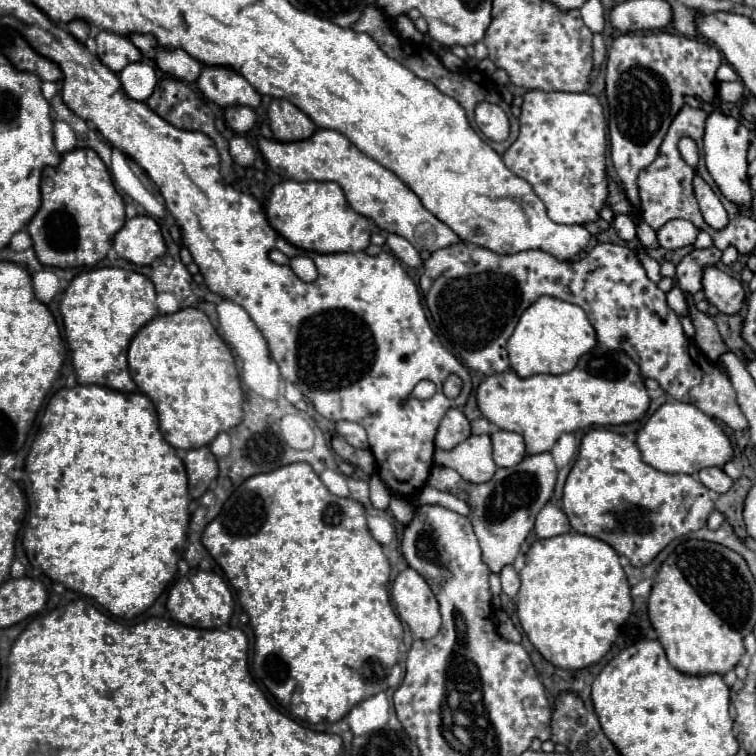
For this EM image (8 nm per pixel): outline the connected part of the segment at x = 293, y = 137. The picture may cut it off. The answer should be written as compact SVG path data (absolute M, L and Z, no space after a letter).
M273 99L269 105L269 125L277 141L301 141L315 133L315 123L287 99Z

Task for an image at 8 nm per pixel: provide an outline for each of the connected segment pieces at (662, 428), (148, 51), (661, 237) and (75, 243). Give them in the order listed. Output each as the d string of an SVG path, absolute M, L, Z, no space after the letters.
M681 401L663 403L637 431L635 445L641 451L641 459L663 473L693 475L703 467L723 467L723 463L733 457L731 441L715 419L705 415L695 405Z
M131 33L129 39L145 57L153 59L163 73L183 79L185 83L197 81L197 77L201 73L201 63L197 59L189 57L183 49L165 49L165 47L157 45L153 35Z
M671 219L657 231L657 241L663 249L679 249L695 243L699 229L685 219Z
M73 149L57 167L45 167L41 177L43 203L29 221L33 249L45 267L93 267L105 259L115 233L125 223L125 203L117 193L105 163L93 149Z

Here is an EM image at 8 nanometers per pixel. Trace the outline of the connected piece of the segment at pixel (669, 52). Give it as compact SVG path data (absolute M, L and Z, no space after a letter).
M657 31L649 35L621 35L617 37L609 51L607 51L607 101L609 101L609 141L611 141L611 159L620 180L620 185L631 203L633 213L629 217L633 223L639 221L639 189L637 189L637 175L653 163L657 157L659 145L673 121L673 117L683 107L683 95L699 95L705 101L713 101L717 93L717 79L715 71L721 65L719 51L703 41L693 37Z

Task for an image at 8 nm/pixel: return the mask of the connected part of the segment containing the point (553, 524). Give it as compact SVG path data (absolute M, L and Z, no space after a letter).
M545 505L539 515L535 517L535 533L539 539L549 539L549 537L557 537L563 533L569 533L571 525L567 515L553 507L553 505Z

